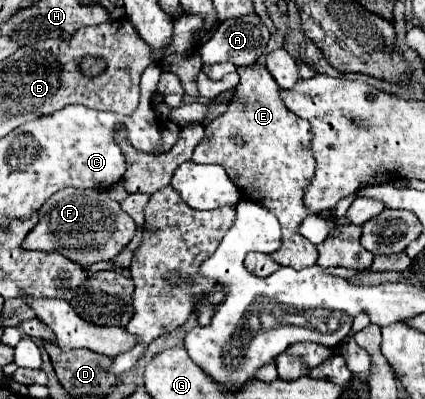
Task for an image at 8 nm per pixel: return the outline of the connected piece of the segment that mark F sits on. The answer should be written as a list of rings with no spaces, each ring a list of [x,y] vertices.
[[[61,189],[39,209],[39,223],[23,241],[27,251],[57,251],[63,257],[87,267],[97,261],[111,261],[135,235],[137,225],[121,205],[101,189]]]

